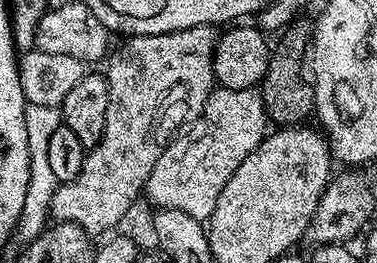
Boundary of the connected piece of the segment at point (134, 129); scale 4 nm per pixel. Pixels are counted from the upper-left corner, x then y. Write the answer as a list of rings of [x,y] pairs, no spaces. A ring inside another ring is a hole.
[[[199,25],[182,31],[170,31],[162,35],[128,37],[107,58],[108,102],[104,116],[104,132],[100,142],[84,154],[82,171],[72,181],[57,184],[52,196],[51,216],[57,222],[77,224],[91,235],[107,234],[132,209],[132,204],[142,197],[145,183],[154,171],[154,163],[162,159],[169,141],[185,127],[192,124],[204,110],[204,104],[214,88],[212,56],[216,50],[217,26]]]

